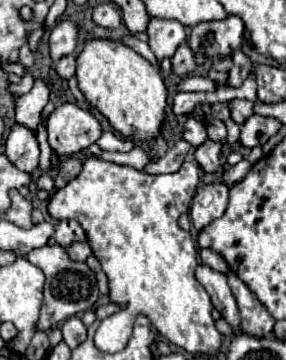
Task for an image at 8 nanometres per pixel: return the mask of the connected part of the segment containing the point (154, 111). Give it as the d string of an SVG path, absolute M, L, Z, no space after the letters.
M87 39L81 53L77 55L75 77L87 101L109 119L117 133L133 141L159 135L161 123L165 119L167 89L159 69L135 53L131 47L111 39Z

